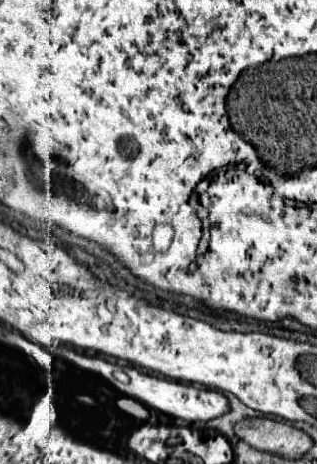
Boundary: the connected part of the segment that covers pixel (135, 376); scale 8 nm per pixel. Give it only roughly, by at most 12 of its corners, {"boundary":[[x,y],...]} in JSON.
{"boundary":[[126,367],[126,397],[190,423],[230,409],[218,391]]}

